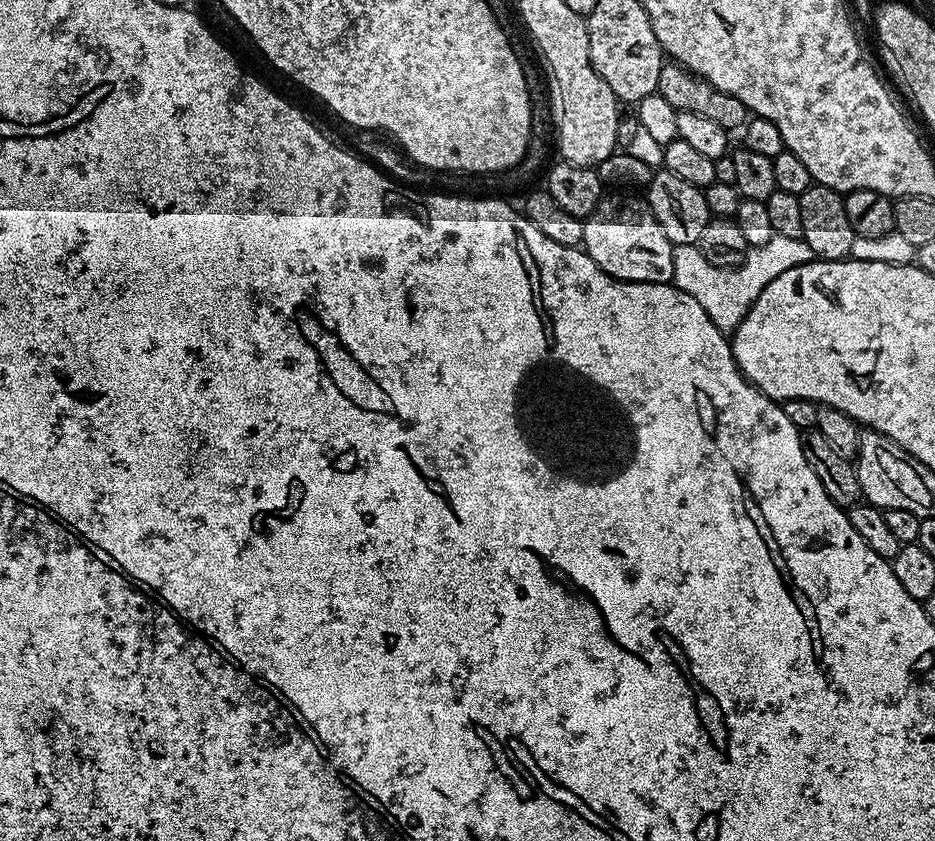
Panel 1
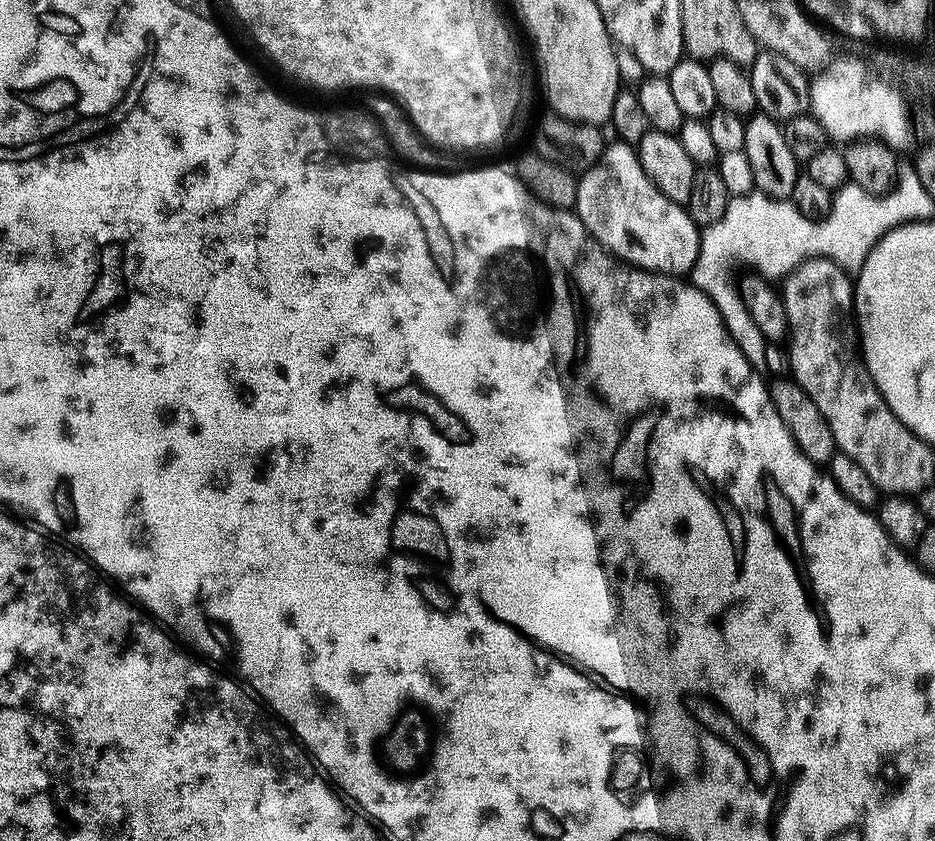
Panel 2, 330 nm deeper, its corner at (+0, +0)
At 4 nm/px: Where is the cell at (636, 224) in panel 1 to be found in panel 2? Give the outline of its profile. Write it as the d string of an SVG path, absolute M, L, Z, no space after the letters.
M619 142L607 145L604 152L598 158L596 165L587 172L583 173L578 180L578 198L576 199L576 207L574 209L575 215L580 217L581 222L586 226L589 234L595 238L596 241L607 251L611 252L617 260L637 268L645 270L655 270L665 276L674 276L677 278L683 277L685 274L691 273L692 268L696 265L698 258L698 250L700 249L700 234L701 229L697 228L691 218L688 217L687 207L683 204L675 204L670 202L670 198L666 198L666 194L662 194L658 190L658 186L654 186L654 182L650 182L650 178L646 174L646 170L642 170L640 165L640 157L637 149L630 144L621 144Z

